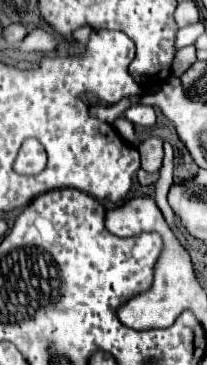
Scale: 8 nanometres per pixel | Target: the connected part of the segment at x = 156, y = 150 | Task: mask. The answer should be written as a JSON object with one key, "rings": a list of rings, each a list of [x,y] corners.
{"rings":[[[150,137],[138,145],[142,155],[142,169],[146,173],[158,173],[162,167],[162,139]]]}

